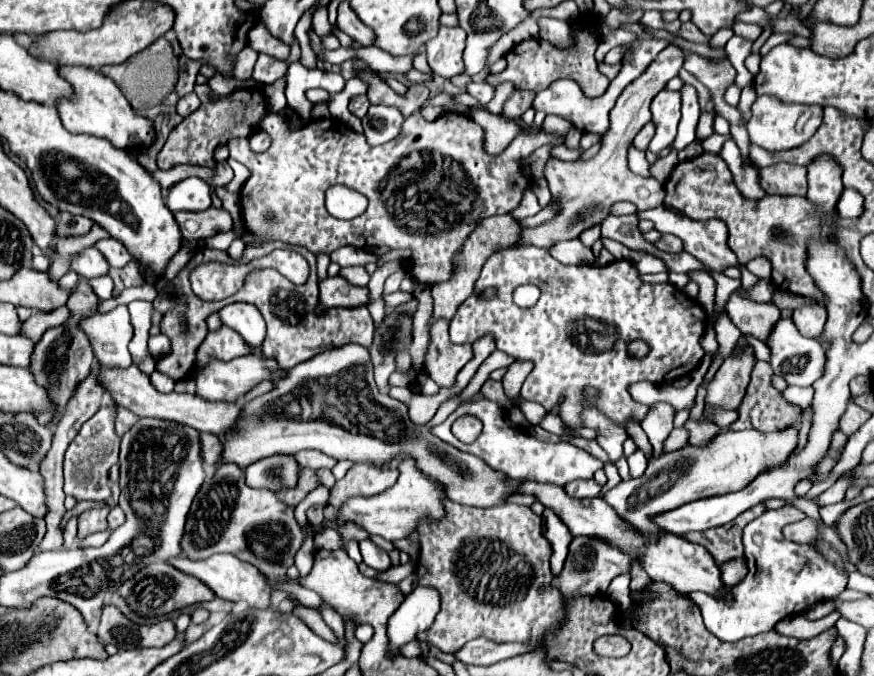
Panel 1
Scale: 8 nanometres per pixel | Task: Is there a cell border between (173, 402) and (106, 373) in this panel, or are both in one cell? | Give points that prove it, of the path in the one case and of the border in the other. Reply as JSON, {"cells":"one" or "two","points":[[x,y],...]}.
{"cells":"one","points":[[138,394]]}

